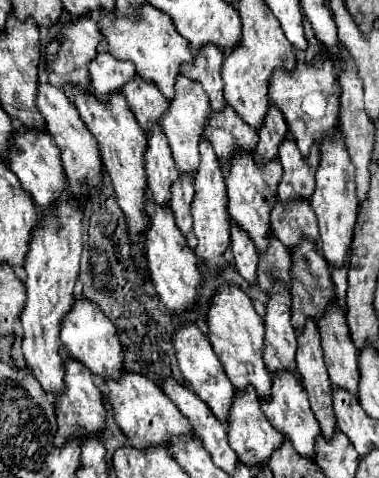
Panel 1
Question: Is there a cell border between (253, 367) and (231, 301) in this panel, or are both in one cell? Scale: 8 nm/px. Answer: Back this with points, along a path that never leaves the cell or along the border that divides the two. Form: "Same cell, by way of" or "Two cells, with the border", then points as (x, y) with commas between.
Same cell, by way of (258, 365), (249, 357), (241, 315)

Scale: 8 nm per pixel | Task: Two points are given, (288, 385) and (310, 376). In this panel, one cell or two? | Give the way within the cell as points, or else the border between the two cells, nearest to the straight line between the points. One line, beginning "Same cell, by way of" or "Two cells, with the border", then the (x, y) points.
Two cells, with the border (296, 375), (308, 394), (314, 417), (318, 420), (322, 430), (322, 436)

